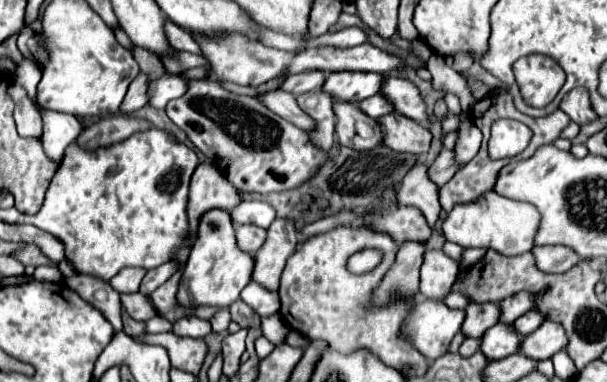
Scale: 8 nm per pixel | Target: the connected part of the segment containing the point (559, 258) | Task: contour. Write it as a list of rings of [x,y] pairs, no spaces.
[[[563,245],[535,247],[533,253],[539,263],[539,269],[543,269],[545,273],[565,273],[583,261],[571,247]]]

